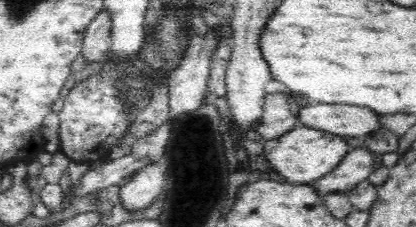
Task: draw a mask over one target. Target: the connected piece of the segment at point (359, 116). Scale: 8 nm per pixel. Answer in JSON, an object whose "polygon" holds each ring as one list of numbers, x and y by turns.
{"polygon":[[316,103,312,107,300,109,296,125,336,133,342,137,359,137,369,134,376,125,380,127,374,115,376,113,368,107]]}

